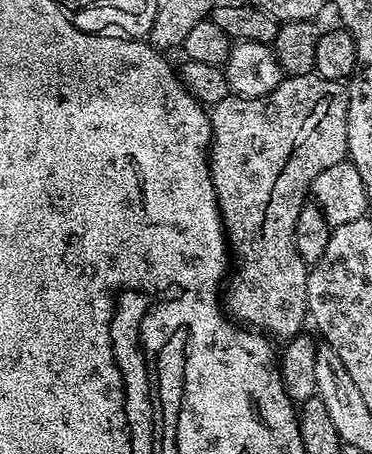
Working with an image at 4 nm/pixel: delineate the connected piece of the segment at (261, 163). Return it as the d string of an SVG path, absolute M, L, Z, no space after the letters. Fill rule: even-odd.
M316 73L304 76L286 76L282 83L272 92L268 92L259 98L240 98L237 94L227 94L224 100L220 100L215 106L209 107L210 115L210 175L212 184L216 188L218 207L222 210L222 224L226 228L226 237L232 247L233 257L238 262L238 271L234 274L234 283L230 291L225 291L224 306L231 319L261 332L271 339L289 340L303 333L305 322L308 322L310 309L308 308L308 276L310 271L308 264L300 256L296 248L296 216L300 216L300 208L307 205L310 186L324 172L324 168L332 168L332 164L340 164L347 161L346 145L348 144L348 96L342 82L333 82L322 78Z

